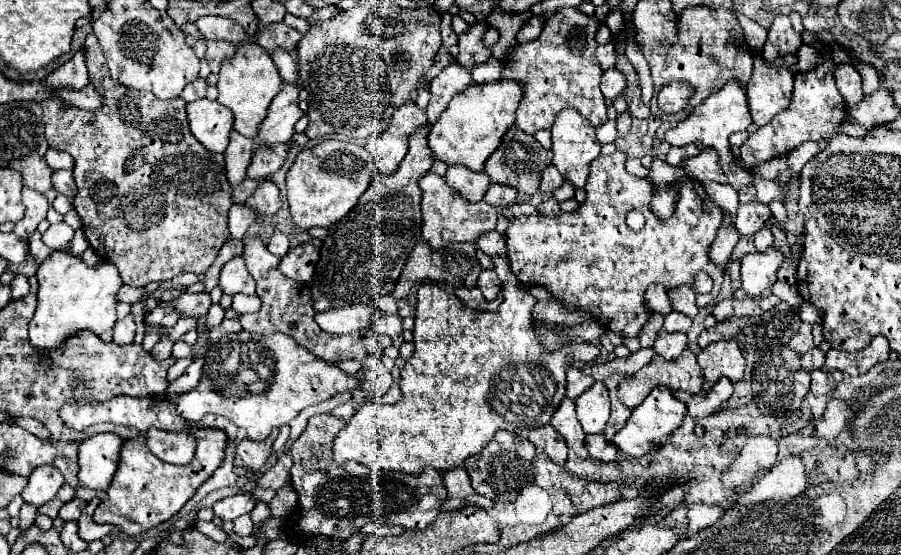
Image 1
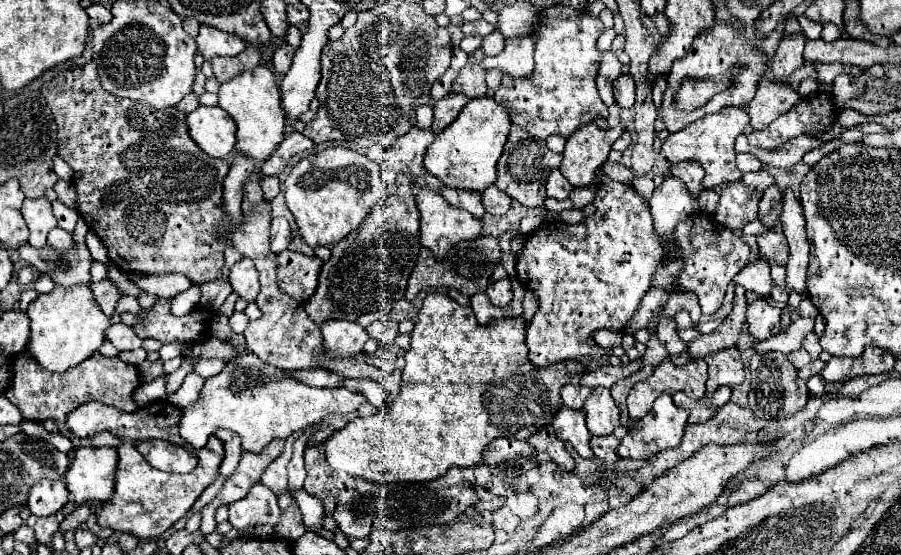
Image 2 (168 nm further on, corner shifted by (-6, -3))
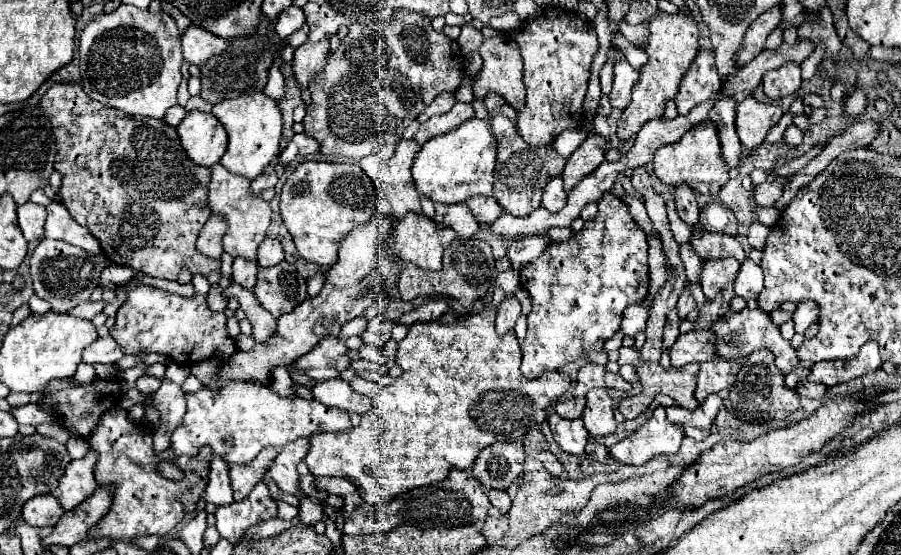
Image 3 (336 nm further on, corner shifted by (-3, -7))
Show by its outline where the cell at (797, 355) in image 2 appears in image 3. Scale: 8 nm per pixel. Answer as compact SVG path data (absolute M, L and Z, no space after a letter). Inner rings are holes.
M745 307L739 313L729 311L723 319L715 321L711 325L711 329L717 335L717 353L723 359L743 359L743 357L751 355L751 351L761 349L761 347L767 347L775 355L775 365L779 367L779 371L789 373L789 371L793 371L799 365L797 351L791 347L789 341L783 341L779 327L773 325L771 317L767 313L763 313L763 311L759 311L759 309L747 309Z

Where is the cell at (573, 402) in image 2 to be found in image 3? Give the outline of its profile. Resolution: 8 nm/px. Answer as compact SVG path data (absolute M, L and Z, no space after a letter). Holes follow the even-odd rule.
M571 397L571 399L559 401L559 403L555 405L555 413L561 415L561 417L565 417L565 419L577 419L577 417L581 417L583 407L585 407L585 401L583 401L583 399Z

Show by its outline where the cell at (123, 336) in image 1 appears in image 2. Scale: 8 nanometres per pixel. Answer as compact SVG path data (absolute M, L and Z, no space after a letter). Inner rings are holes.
M116 323L116 325L108 327L106 339L108 339L118 351L132 351L132 349L138 349L138 347L142 345L142 339L132 331L130 325L124 325L124 323Z

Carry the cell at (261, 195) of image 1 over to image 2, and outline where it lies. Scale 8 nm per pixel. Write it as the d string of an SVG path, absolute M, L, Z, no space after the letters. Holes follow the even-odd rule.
M276 217L272 219L272 227L270 227L270 247L272 247L272 253L280 253L284 249L288 249L290 245L290 225L284 217Z

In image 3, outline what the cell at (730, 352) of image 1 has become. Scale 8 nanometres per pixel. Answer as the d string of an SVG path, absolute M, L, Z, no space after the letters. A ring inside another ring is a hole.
M717 359L701 363L701 371L697 377L697 391L695 391L699 403L703 403L709 393L719 393L721 389L731 387L737 379L737 373L739 373L737 359Z

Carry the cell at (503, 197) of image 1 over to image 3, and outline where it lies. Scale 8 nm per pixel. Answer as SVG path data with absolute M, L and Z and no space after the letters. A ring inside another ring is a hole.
M475 195L473 199L467 201L467 205L469 205L469 209L473 211L475 219L477 219L479 223L487 223L487 225L493 223L495 219L499 219L499 215L503 213L501 205L499 205L493 197L481 197L481 195Z

